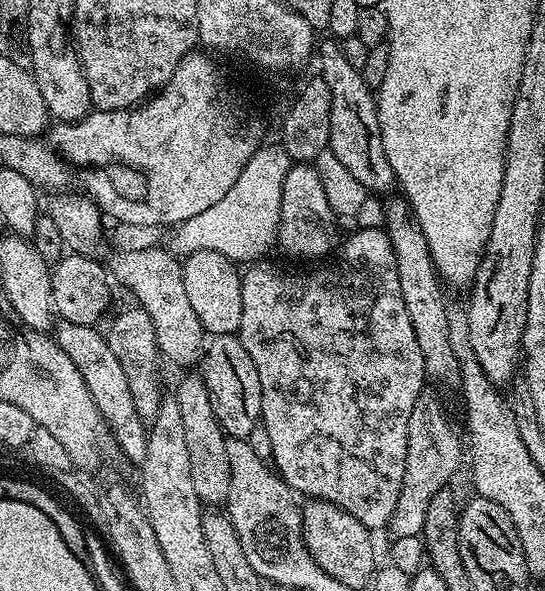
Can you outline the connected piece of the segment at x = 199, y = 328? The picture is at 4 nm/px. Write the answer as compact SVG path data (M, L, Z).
M165 246L130 252L114 251L112 255L107 260L108 271L116 283L118 280L129 288L130 294L137 299L134 301L151 318L160 355L164 359L166 356L173 364L196 365L202 359L207 334L187 298L186 288L183 287L182 261Z

